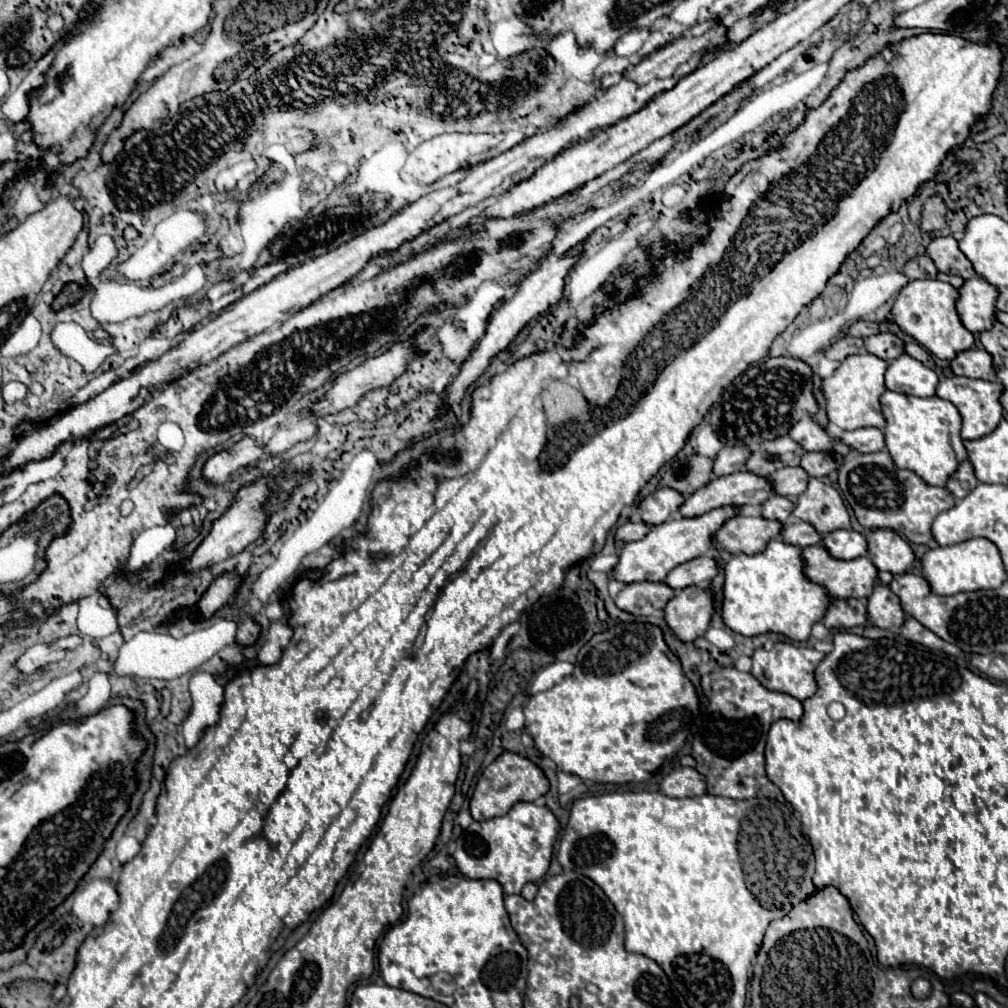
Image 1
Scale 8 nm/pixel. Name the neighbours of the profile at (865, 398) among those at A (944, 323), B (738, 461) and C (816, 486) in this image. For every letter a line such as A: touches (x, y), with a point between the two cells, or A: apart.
A: apart
B: apart
C: apart

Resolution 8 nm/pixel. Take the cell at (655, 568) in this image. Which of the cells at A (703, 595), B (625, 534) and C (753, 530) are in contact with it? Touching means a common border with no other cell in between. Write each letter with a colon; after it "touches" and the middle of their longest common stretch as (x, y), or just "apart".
A: apart
B: touches (636, 540)
C: touches (723, 524)

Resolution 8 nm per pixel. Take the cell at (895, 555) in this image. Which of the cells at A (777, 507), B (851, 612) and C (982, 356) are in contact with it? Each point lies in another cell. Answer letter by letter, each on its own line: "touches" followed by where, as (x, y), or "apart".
A: apart
B: apart
C: apart

